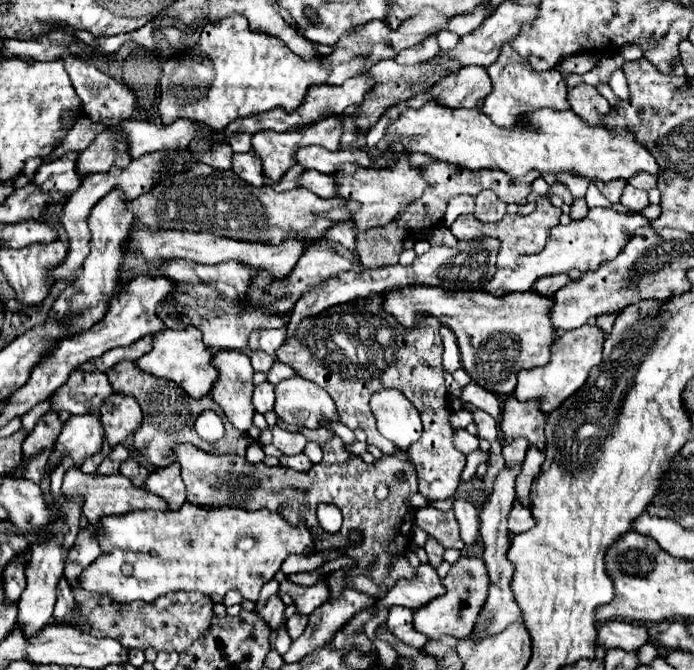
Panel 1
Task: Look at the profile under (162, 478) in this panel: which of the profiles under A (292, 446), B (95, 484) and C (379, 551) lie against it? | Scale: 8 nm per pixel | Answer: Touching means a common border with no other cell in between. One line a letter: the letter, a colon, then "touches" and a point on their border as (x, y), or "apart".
A: apart
B: touches (157, 495)
C: touches (183, 480)

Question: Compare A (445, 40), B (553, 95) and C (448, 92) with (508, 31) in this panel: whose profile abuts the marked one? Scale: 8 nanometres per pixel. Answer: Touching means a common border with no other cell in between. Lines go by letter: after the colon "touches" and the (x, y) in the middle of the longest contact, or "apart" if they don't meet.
A: touches (451, 48)
B: touches (498, 55)
C: touches (475, 65)

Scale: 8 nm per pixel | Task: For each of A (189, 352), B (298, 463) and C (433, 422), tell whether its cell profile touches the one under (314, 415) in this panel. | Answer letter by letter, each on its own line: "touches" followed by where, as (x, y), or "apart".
A: apart
B: apart
C: touches (330, 396)

